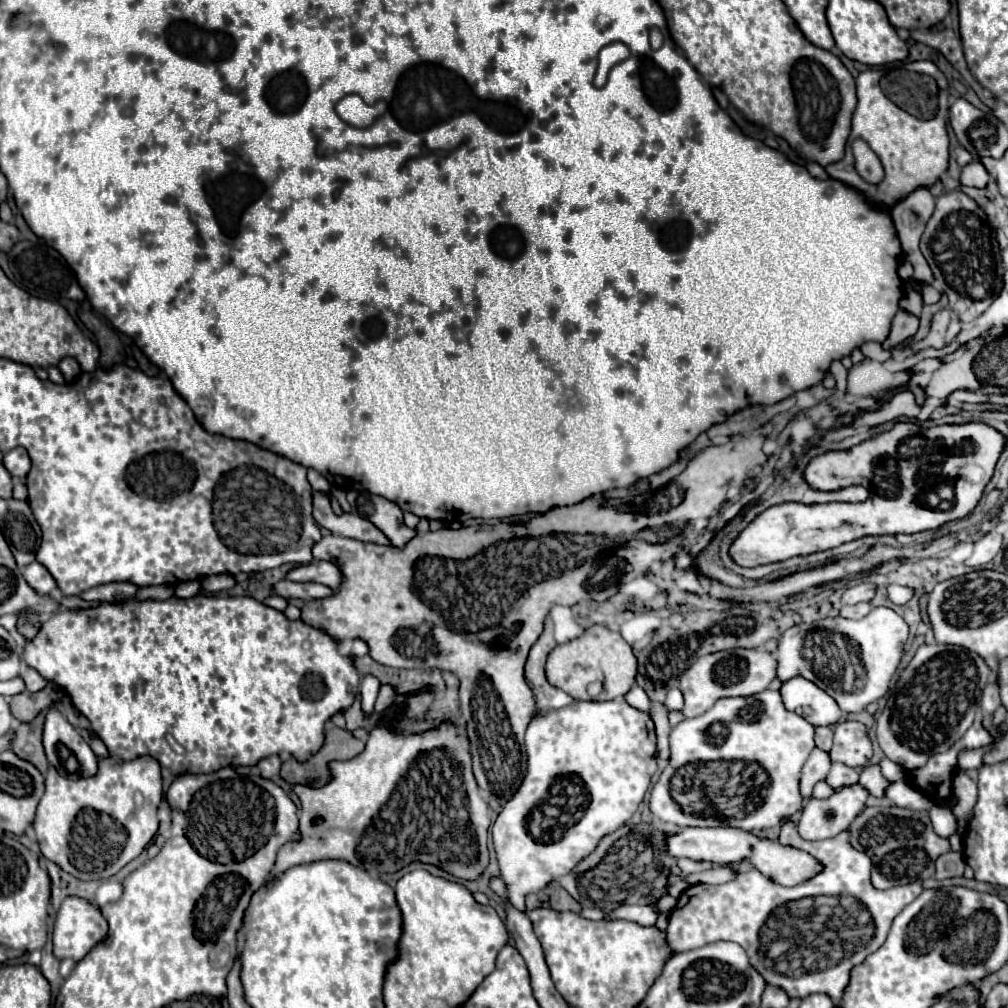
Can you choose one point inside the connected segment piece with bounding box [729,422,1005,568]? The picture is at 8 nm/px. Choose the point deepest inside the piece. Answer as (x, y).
(918, 478)

